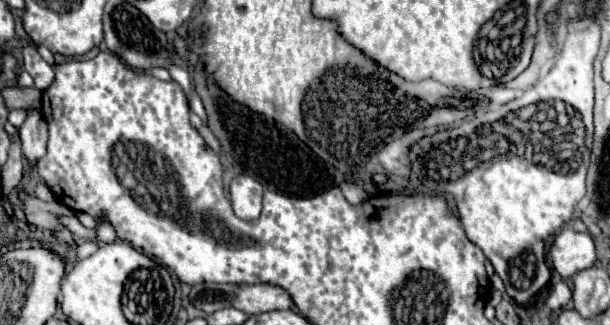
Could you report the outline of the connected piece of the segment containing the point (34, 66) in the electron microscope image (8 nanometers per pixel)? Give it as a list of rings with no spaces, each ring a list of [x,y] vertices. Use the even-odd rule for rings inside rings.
[[[21,39],[19,47],[22,49],[23,67],[34,77],[34,87],[44,91],[54,79],[52,67],[40,57],[36,47],[32,47],[27,39]]]

